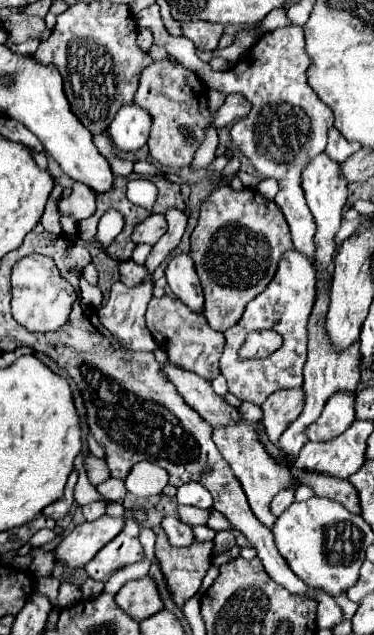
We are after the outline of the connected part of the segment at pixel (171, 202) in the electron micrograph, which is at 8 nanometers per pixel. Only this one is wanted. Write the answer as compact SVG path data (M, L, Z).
M153 176L153 182L159 188L159 196L157 196L157 204L155 204L153 212L165 212L171 206L185 210L185 202L181 198L179 184L175 184L175 182L171 182L171 180L163 178L163 176Z

